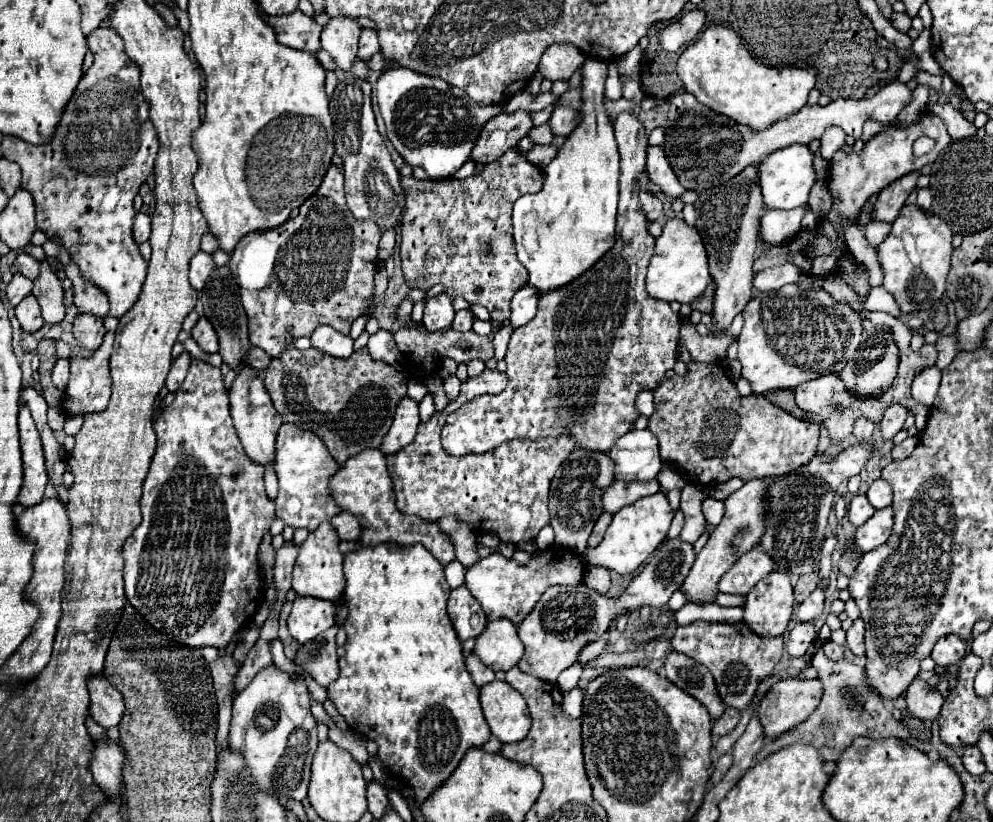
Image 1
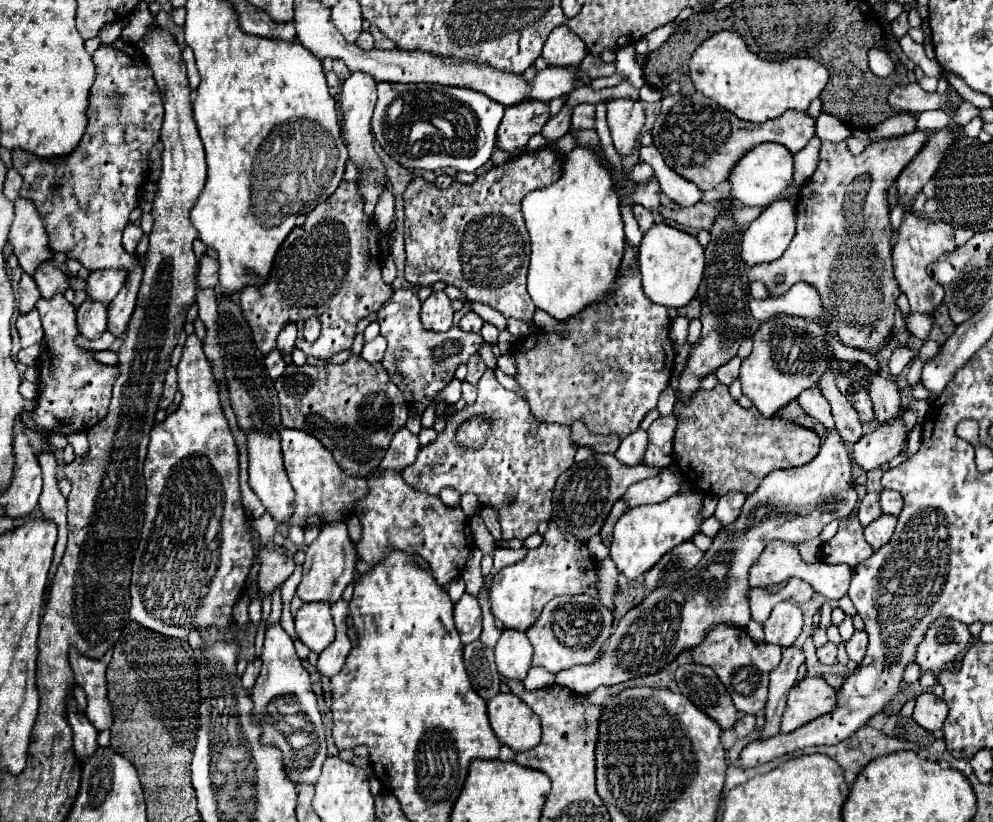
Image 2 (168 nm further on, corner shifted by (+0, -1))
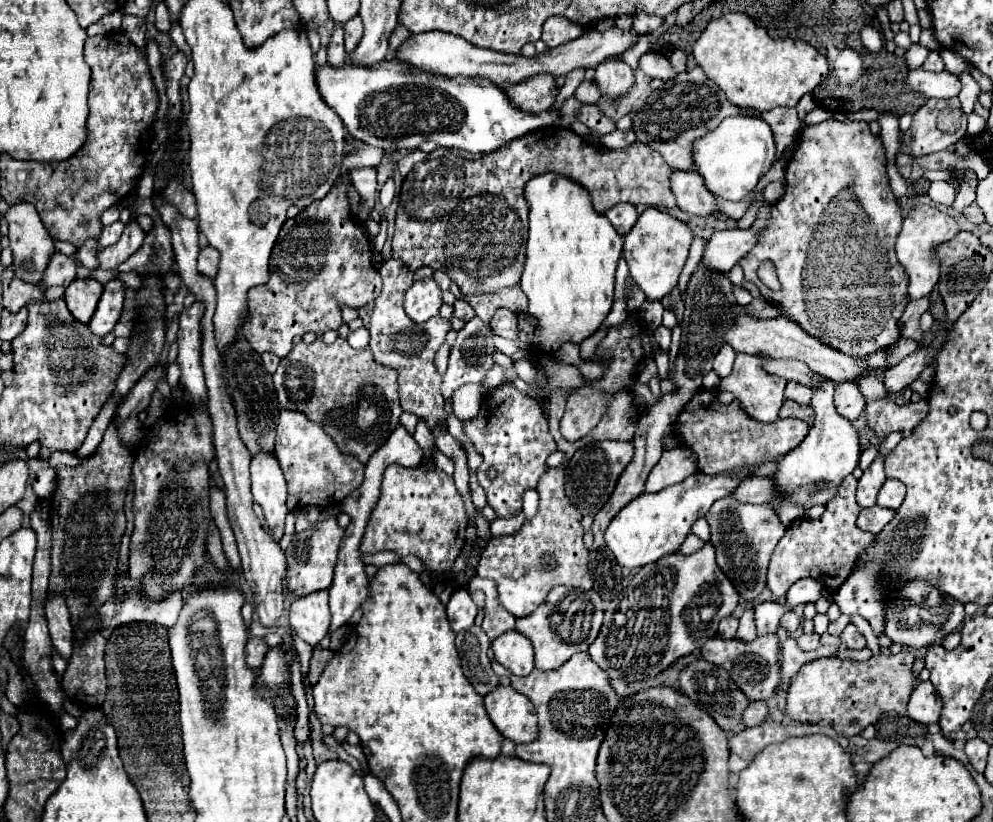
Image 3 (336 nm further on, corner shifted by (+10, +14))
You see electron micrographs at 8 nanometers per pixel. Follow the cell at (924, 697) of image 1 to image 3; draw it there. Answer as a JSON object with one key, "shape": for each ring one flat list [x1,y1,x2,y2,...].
{"shape":[[918,681,908,701,908,717,918,723,930,725,938,721,940,709,942,709,942,701,934,685,930,681]]}

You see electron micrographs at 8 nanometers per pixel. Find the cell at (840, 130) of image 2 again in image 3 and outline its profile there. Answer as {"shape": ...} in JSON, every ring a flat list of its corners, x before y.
{"shape":[[816,107,816,109,812,109,812,111,806,115,804,123,806,123,806,125,816,125,816,123,822,123,822,121,826,121,826,119,834,119,834,113]]}

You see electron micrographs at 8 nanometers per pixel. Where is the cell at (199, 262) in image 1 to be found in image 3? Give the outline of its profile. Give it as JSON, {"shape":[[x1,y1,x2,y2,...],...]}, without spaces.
{"shape":[[204,247,200,251,200,257,198,257,198,271,210,279,214,279,216,275,216,269,218,269,218,259,220,259,220,253,214,249,214,247]]}

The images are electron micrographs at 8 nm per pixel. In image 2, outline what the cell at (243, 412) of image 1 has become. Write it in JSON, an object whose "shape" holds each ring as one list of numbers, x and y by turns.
{"shape":[[252,432,248,438,248,474,250,474,250,488,260,498,260,502,266,506,266,512,276,520,276,524,288,524,288,518,294,512,294,490,288,482,284,464,282,464,282,452,280,452,280,438,272,436,260,436,258,432]]}

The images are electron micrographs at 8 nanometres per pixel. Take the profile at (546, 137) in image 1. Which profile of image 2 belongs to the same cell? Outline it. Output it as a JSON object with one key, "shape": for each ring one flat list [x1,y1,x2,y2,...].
{"shape":[[564,106,554,118,548,120,548,124,542,128,542,136,544,136,548,142,562,138,562,136,570,130,570,120,572,120,572,108]]}

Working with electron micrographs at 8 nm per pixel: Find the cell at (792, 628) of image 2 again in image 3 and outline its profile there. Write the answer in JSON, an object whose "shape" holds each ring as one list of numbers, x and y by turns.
{"shape":[[786,611,786,613,782,615,782,619,780,619,780,627,782,627,784,631,788,631,788,633,796,631,798,625,800,625,800,617,798,617,796,613,792,613,792,611]]}

